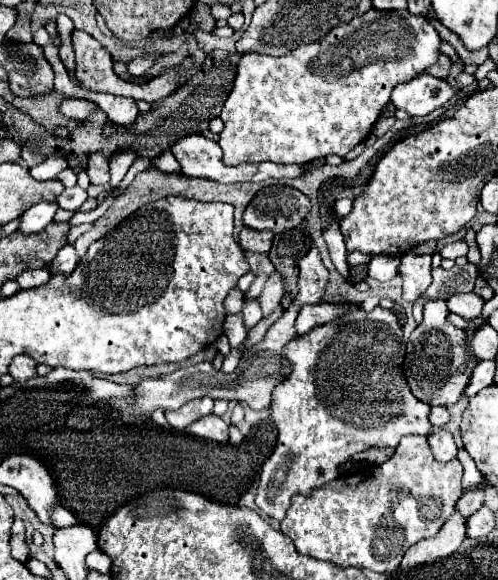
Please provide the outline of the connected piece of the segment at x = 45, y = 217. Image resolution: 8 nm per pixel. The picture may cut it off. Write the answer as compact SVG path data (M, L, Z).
M39 202L35 206L31 206L23 216L21 216L21 226L19 230L23 234L35 234L39 230L43 230L49 222L53 222L57 210L57 202Z

